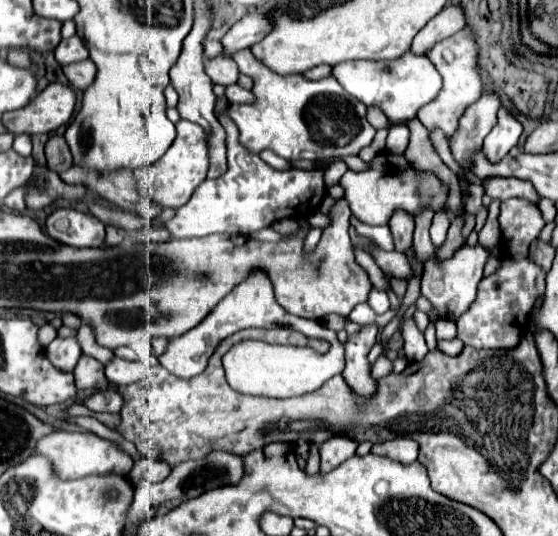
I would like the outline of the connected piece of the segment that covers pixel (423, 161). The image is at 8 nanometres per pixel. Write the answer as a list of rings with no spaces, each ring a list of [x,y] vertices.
[[[417,119],[405,121],[405,125],[411,131],[411,163],[419,165],[421,169],[433,169],[433,165],[441,163],[441,157],[435,153],[429,141],[429,131]]]

